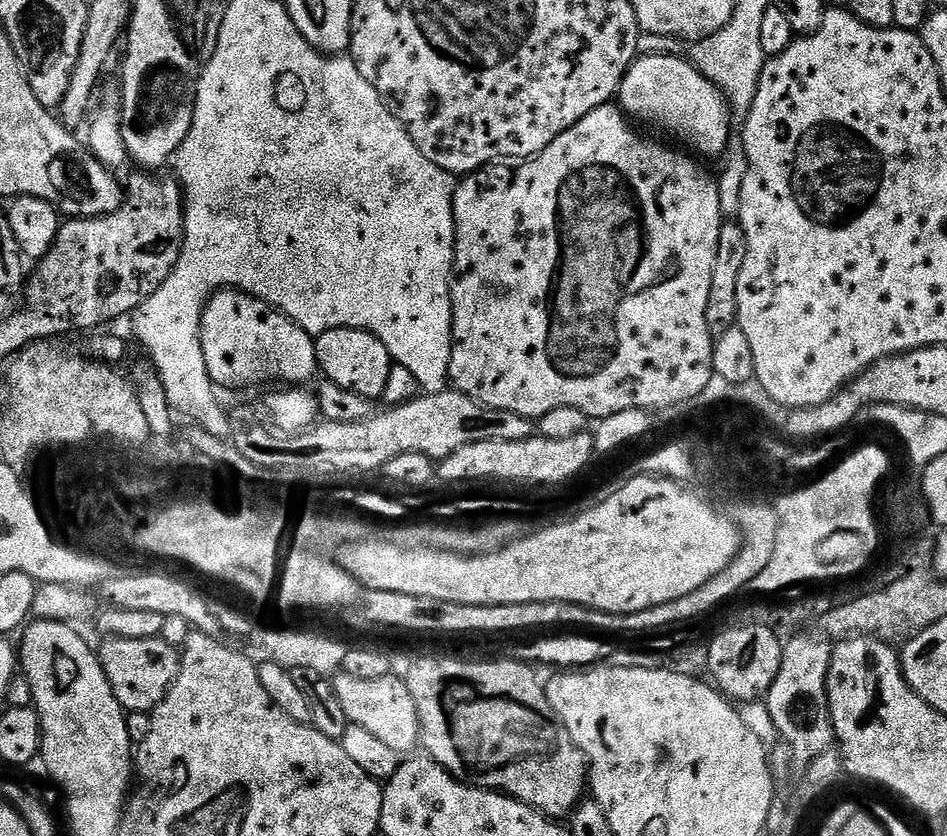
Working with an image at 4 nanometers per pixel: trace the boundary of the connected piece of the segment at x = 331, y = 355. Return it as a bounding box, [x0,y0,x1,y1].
[315,328,394,401]

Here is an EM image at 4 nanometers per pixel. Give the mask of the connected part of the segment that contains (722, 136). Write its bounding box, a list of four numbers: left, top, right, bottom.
[618,55,733,158]

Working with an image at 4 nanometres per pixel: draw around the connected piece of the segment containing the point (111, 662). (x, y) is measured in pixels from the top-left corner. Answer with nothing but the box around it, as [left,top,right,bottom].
[98,638,180,712]

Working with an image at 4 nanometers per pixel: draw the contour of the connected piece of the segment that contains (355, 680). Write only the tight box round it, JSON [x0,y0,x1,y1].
[332,674,420,754]

